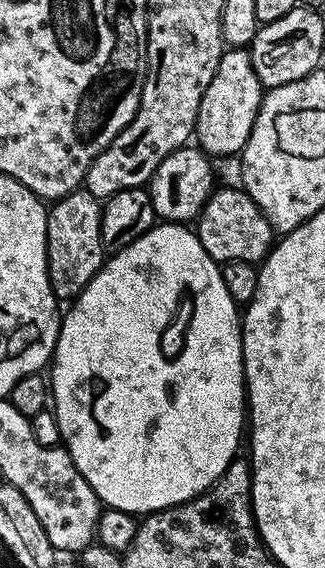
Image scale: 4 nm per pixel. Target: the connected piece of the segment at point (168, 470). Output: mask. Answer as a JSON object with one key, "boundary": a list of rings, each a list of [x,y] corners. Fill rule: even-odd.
{"boundary":[[[172,221],[158,222],[150,231],[143,233],[143,237],[139,237],[135,241],[131,241],[131,245],[127,245],[127,249],[112,252],[101,264],[101,268],[95,273],[95,277],[84,287],[80,295],[72,300],[69,312],[64,312],[61,321],[61,334],[57,336],[57,347],[53,351],[51,360],[51,368],[53,367],[53,379],[51,375],[51,410],[57,416],[59,421],[59,433],[61,434],[61,443],[63,444],[69,456],[75,461],[75,465],[79,469],[79,473],[83,473],[85,480],[91,485],[91,489],[95,489],[97,498],[101,500],[106,508],[114,507],[120,511],[130,513],[152,513],[161,511],[165,507],[173,507],[176,503],[185,503],[188,499],[194,499],[197,495],[202,495],[218,477],[227,469],[227,465],[231,465],[231,461],[238,458],[239,451],[237,446],[242,446],[243,432],[247,427],[247,396],[245,394],[245,362],[243,361],[243,349],[241,348],[241,324],[243,322],[242,312],[239,310],[239,304],[231,297],[231,293],[227,293],[227,285],[223,285],[223,277],[218,263],[207,253],[207,249],[203,249],[203,245],[197,239],[196,230],[190,229],[188,226],[175,223]],[[182,311],[185,314],[185,320],[182,321],[181,340],[177,343],[177,352],[169,351],[169,339],[173,339],[177,335],[177,331],[172,327],[173,318]]]}

